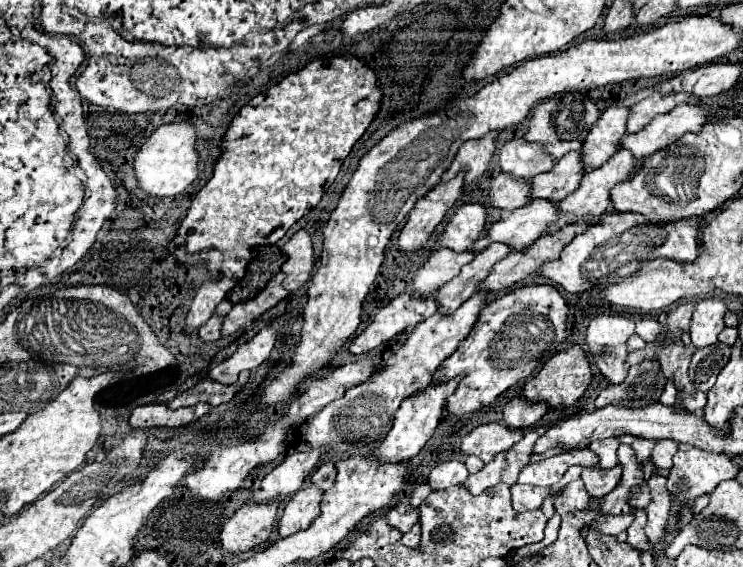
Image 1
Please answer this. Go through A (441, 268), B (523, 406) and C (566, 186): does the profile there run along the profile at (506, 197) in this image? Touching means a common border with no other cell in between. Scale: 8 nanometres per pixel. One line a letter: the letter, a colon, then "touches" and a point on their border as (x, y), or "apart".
A: apart
B: apart
C: touches (529, 190)

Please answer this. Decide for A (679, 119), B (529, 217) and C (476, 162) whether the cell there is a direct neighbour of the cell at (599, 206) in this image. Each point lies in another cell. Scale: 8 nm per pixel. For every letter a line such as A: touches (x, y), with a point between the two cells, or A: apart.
A: touches (630, 153)
B: touches (554, 220)
C: apart

